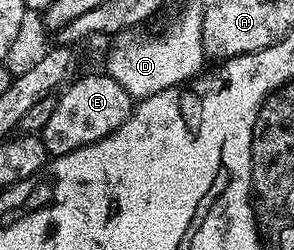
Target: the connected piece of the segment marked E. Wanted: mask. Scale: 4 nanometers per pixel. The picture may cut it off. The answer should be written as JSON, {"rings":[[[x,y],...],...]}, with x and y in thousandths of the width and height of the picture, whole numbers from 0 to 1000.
{"rings":[[[337,284],[276,308],[235,328],[207,360],[190,444],[177,444],[163,492],[150,492],[143,512],[136,544],[170,628],[231,620],[272,588],[354,556],[381,524],[395,524],[395,508],[408,508],[408,492],[422,492],[422,476],[435,476],[442,456],[449,392],[371,292]]]}

